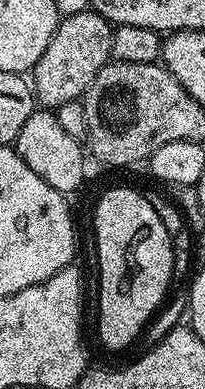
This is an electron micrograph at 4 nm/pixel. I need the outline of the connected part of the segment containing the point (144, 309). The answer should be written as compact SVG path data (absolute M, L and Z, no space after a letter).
M110 187L94 207L94 247L98 250L98 339L110 351L122 351L138 339L146 322L168 299L166 290L174 279L175 240L156 217L149 198L130 187Z

